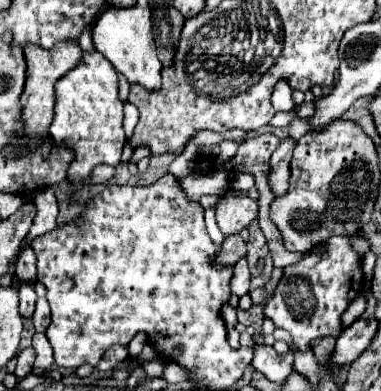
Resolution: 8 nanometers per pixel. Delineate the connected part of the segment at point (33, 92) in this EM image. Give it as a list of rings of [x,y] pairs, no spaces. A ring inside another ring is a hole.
[[[62,41],[56,43],[50,51],[44,47],[24,47],[26,53],[26,63],[28,63],[28,77],[22,93],[22,119],[26,123],[26,139],[28,143],[42,143],[42,139],[48,135],[48,127],[54,117],[54,83],[66,75],[70,69],[74,69],[82,57],[82,49],[76,41]],[[30,135],[30,137],[28,137]]]

